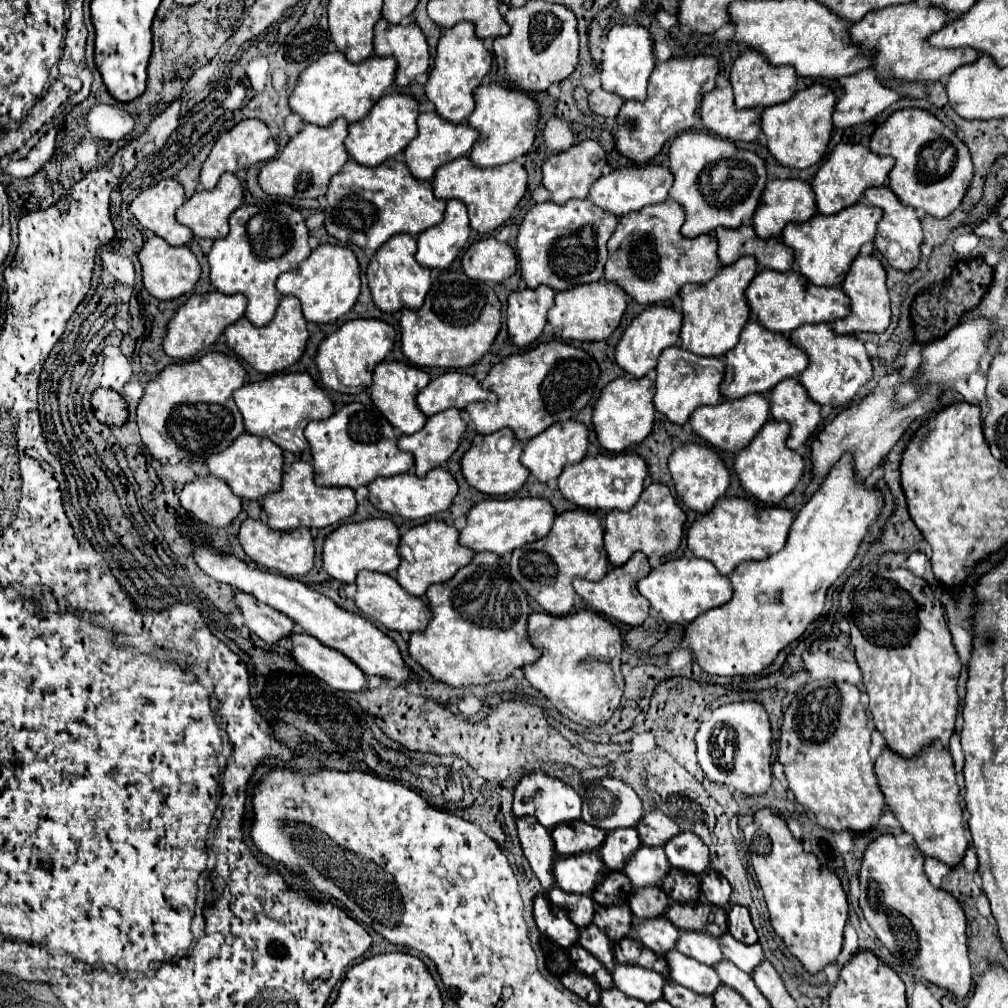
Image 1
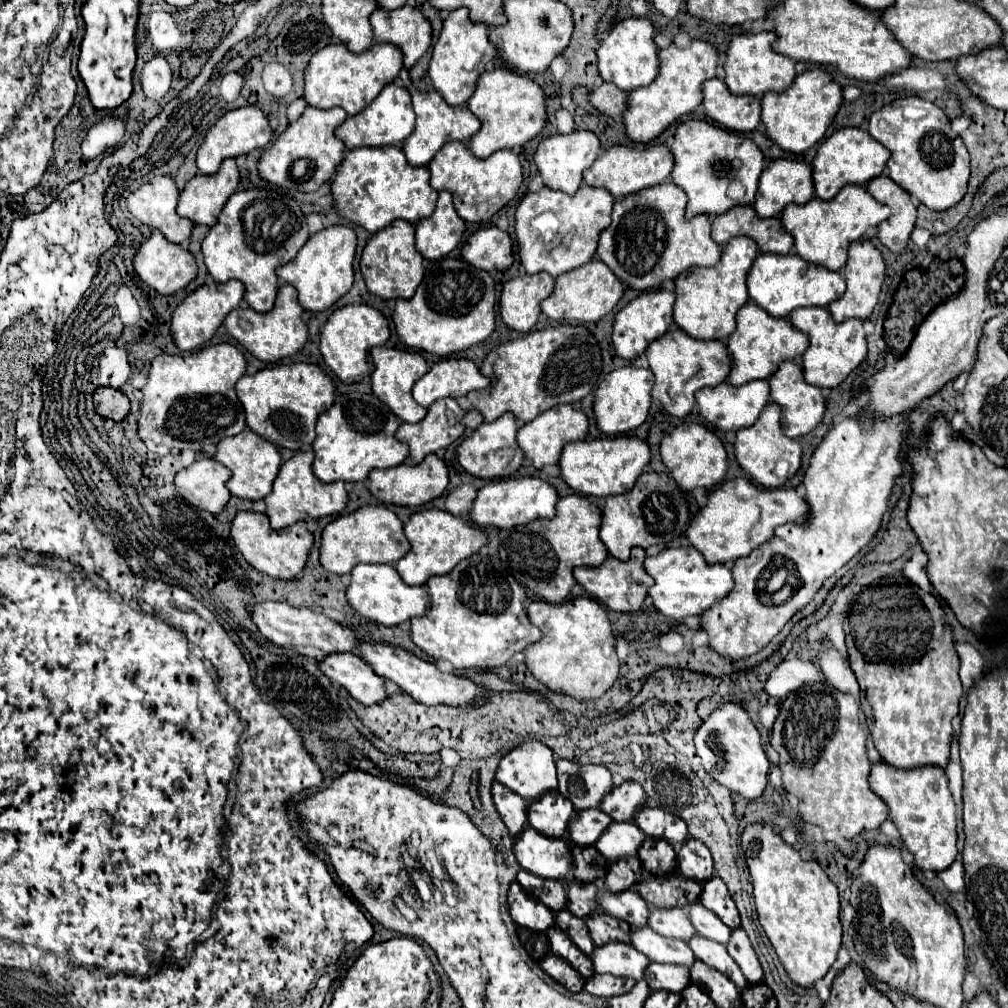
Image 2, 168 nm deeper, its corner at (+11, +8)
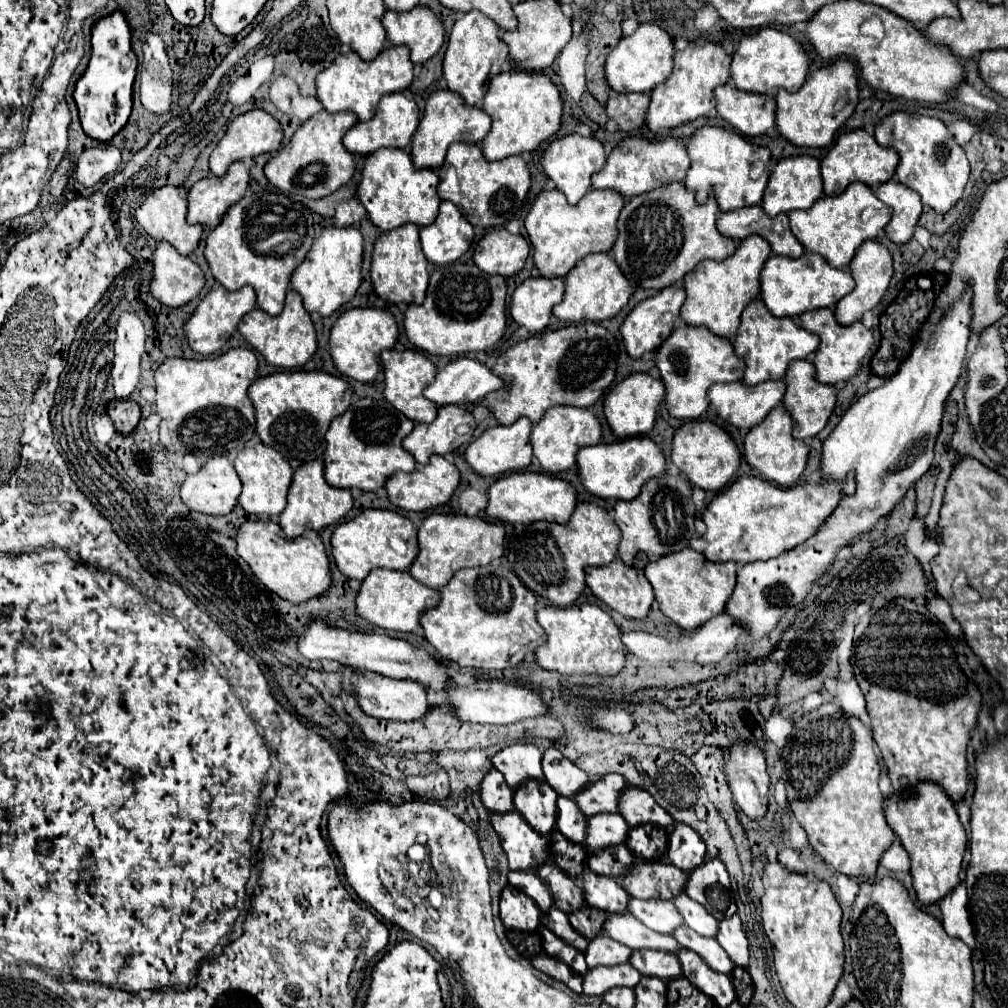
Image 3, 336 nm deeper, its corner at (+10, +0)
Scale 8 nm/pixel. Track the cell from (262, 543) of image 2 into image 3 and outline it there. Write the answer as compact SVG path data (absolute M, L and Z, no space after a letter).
M246 520L236 536L236 552L246 560L256 578L274 594L294 604L308 598L320 596L330 586L330 568L326 548L318 532L308 530L306 534L290 540L282 534L282 528L272 520Z

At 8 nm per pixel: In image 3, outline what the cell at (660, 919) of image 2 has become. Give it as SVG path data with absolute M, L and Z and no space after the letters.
M630 898L628 910L632 916L636 916L648 928L652 928L654 932L660 932L660 934L674 934L674 930L684 924L682 914L678 914L678 910L672 902Z

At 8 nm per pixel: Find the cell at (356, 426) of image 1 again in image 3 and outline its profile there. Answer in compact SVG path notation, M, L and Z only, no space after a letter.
M354 398L350 408L330 422L324 450L324 476L330 486L376 490L394 472L412 472L416 468L414 456L402 448L402 440L412 432L414 422L390 408L386 400Z

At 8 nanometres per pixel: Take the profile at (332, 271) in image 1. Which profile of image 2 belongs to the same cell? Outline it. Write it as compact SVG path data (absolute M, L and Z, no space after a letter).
M329 226L313 234L297 256L285 266L277 268L281 282L291 284L299 292L299 304L311 312L323 312L331 308L343 294L349 292L353 284L353 260L355 260L357 236L351 226Z

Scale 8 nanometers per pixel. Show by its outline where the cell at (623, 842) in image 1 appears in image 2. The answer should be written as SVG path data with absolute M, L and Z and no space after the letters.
M577 810L575 818L569 822L567 834L577 846L591 846L611 822L613 820L601 810Z

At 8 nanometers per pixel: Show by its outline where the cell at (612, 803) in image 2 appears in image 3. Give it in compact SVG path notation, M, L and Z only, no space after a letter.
M606 774L598 782L590 782L590 786L578 794L576 804L582 808L586 816L596 816L596 814L612 814L618 812L618 802L624 790L628 788L624 776L620 774Z

